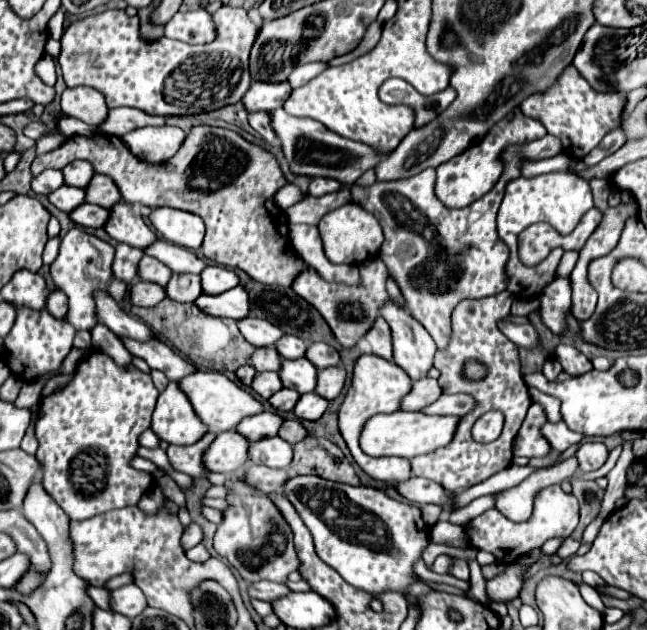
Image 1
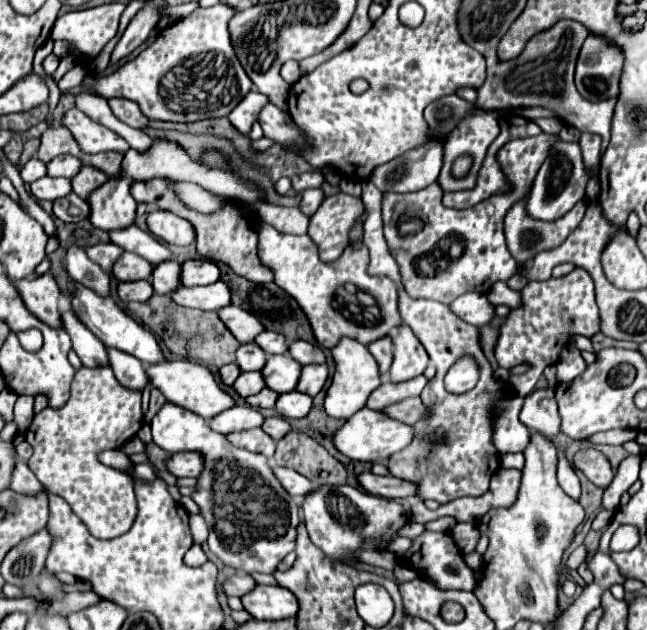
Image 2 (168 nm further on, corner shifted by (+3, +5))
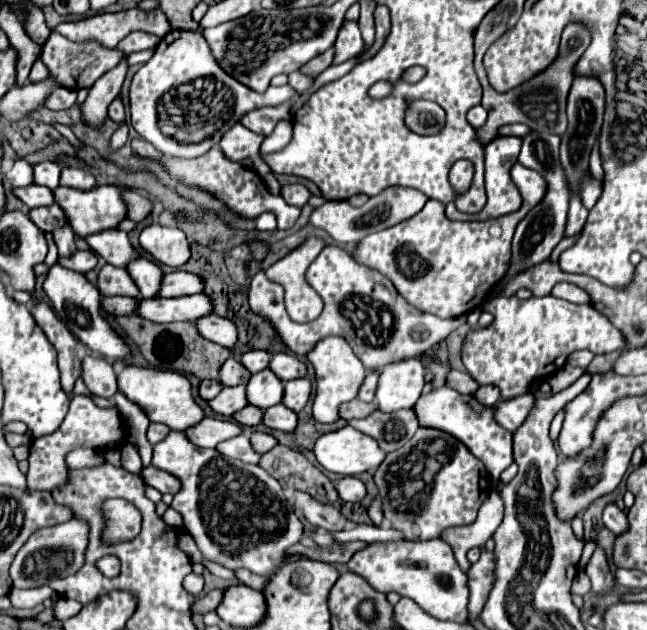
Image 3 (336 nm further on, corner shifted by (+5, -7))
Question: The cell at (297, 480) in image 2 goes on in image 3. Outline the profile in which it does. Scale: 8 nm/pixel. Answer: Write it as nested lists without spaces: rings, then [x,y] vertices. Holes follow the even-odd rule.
[[[294,490],[294,506],[300,508],[304,518],[314,526],[322,526],[326,530],[342,530],[346,526],[346,518],[334,506],[324,506],[306,492]]]

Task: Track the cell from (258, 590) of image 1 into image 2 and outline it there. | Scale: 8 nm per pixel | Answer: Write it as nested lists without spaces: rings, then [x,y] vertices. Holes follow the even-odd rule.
[[[238,572],[234,576],[230,576],[224,584],[222,584],[222,590],[226,596],[244,596],[246,592],[250,592],[252,588],[256,586],[256,582],[244,574],[244,572]]]

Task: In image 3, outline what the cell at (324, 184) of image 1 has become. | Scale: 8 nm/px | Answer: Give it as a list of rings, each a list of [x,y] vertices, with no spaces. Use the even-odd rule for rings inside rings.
[[[290,184],[290,186],[282,186],[282,198],[288,202],[288,204],[294,204],[294,206],[304,206],[310,198],[310,192],[304,184]]]

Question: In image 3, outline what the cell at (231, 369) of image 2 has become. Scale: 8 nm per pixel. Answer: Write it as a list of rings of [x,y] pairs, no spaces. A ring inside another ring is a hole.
[[[202,380],[202,384],[200,384],[200,396],[202,396],[204,400],[212,400],[214,396],[220,394],[222,388],[224,388],[224,386],[222,386],[220,380]]]

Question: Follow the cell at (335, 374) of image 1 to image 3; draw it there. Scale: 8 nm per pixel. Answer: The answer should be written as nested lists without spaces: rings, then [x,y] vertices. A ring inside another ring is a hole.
[[[296,378],[284,384],[284,406],[288,406],[294,412],[304,410],[308,404],[308,398],[312,394],[312,382],[308,378]]]

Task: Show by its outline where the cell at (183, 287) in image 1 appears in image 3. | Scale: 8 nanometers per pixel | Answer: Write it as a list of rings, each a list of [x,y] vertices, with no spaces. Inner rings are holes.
[[[138,258],[138,260],[134,260],[134,264],[130,264],[128,272],[134,278],[142,298],[156,298],[158,296],[164,274],[156,262],[146,260],[146,258]]]

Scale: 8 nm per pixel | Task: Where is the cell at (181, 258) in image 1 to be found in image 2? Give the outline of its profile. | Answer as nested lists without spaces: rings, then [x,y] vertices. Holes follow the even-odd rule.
[[[136,226],[122,228],[122,230],[112,230],[108,234],[110,234],[110,242],[120,246],[124,252],[134,252],[134,254],[142,256],[150,264],[158,264],[162,260],[172,258],[170,250],[164,244],[160,244],[152,234],[142,232]]]

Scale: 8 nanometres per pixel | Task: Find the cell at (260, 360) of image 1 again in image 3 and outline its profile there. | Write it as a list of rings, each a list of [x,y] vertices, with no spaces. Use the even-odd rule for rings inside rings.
[[[228,358],[220,370],[220,382],[224,386],[238,386],[238,384],[248,384],[250,380],[250,372],[236,360],[236,358]]]

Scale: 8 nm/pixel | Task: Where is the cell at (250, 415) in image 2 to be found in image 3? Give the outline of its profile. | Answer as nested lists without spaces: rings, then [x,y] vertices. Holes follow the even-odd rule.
[[[206,418],[202,424],[196,424],[194,428],[186,430],[186,436],[190,442],[194,442],[200,448],[216,448],[216,444],[234,438],[242,434],[242,426],[230,420],[218,420],[218,418]]]

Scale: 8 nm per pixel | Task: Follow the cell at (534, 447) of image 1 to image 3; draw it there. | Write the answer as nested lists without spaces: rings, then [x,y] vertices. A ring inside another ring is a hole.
[[[444,386],[434,392],[422,394],[414,410],[422,426],[432,426],[444,432],[452,432],[452,436],[462,440],[470,448],[470,452],[474,452],[474,456],[484,462],[486,470],[492,474],[494,480],[498,480],[502,470],[506,470],[514,462],[512,434],[506,432],[506,428],[502,428],[494,420],[494,406],[484,406],[474,396],[460,394],[458,390]]]

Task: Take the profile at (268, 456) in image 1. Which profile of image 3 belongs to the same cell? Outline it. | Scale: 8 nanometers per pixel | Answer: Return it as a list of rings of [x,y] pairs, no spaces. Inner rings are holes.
[[[246,434],[230,438],[230,440],[222,442],[222,444],[218,444],[216,450],[222,452],[224,456],[228,456],[228,458],[238,458],[238,460],[242,460],[246,464],[258,464],[260,462],[260,454],[252,448],[250,438]]]

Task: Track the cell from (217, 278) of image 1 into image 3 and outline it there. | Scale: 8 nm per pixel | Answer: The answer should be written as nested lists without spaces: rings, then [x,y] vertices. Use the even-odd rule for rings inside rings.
[[[176,270],[164,276],[160,296],[164,298],[178,298],[178,296],[188,296],[188,294],[198,294],[204,290],[204,280],[198,274]]]

